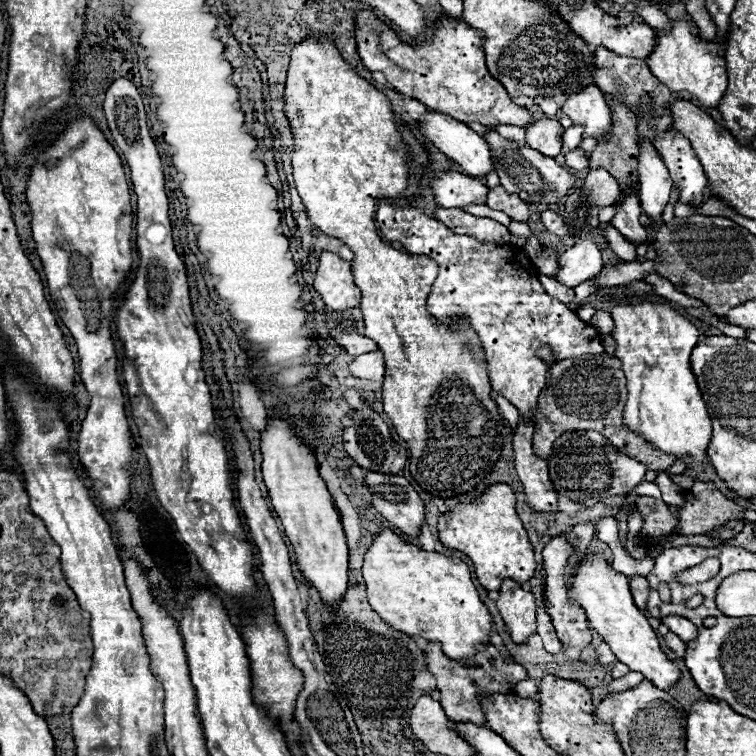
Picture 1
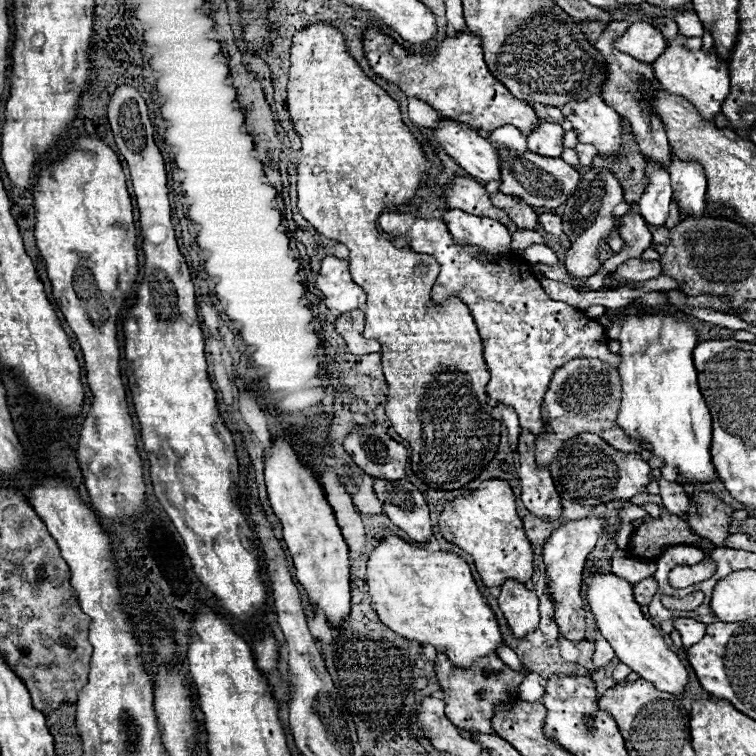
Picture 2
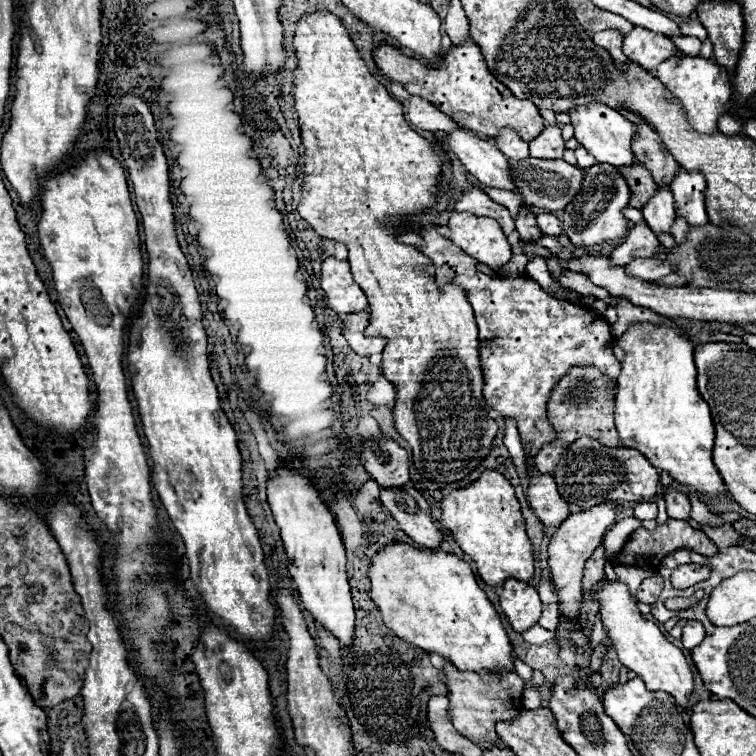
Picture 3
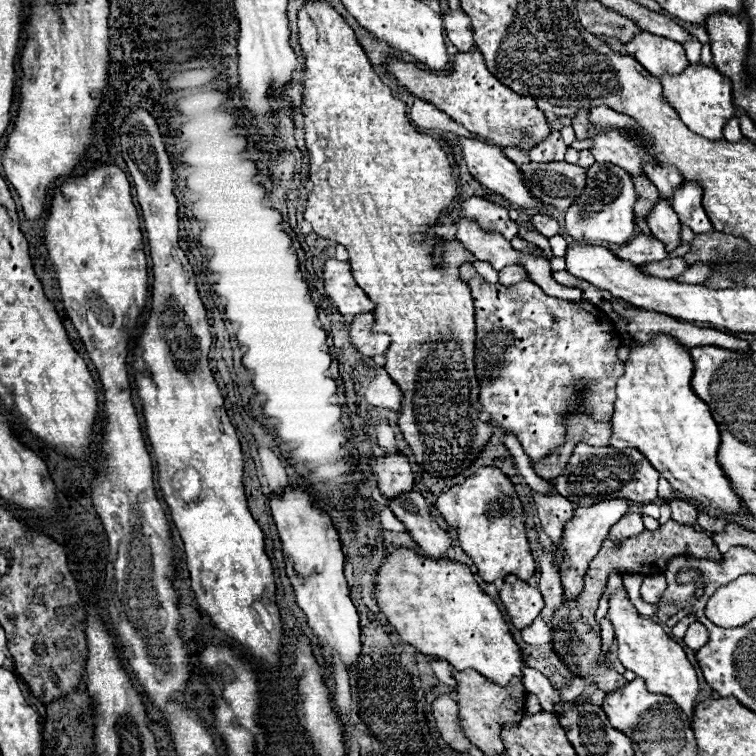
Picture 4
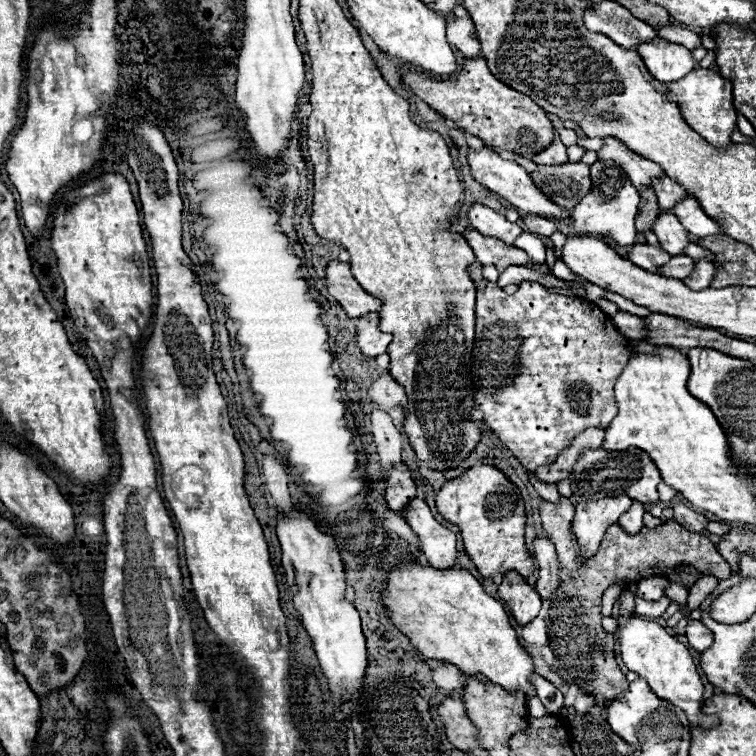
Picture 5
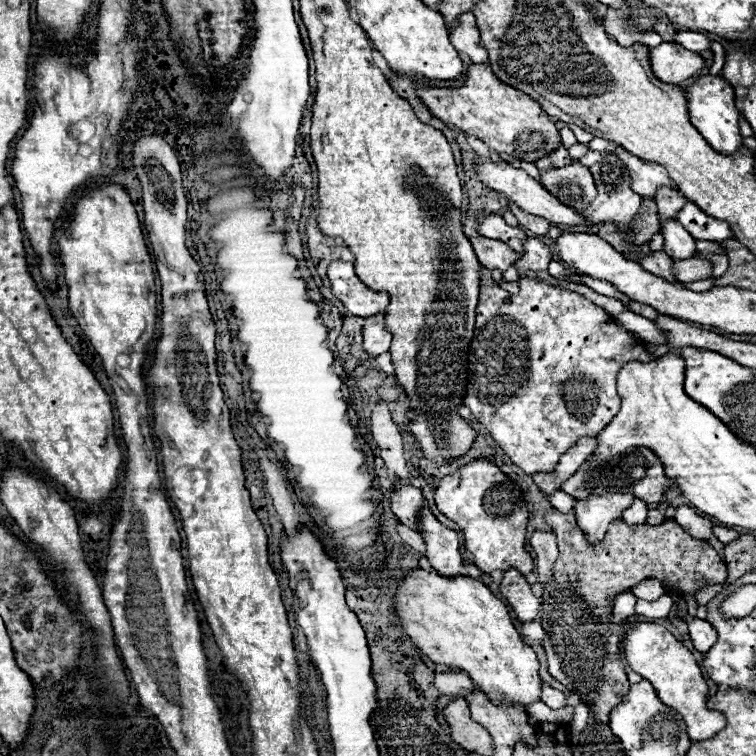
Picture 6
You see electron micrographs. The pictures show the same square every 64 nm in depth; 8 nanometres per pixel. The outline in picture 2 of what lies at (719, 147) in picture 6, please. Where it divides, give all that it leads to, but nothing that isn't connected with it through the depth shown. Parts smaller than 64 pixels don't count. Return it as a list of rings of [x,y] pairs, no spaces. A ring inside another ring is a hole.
[[[678,36],[676,40],[668,42],[666,52],[652,66],[654,76],[664,90],[668,90],[670,94],[678,94],[678,96],[686,98],[696,108],[696,112],[700,114],[700,118],[704,122],[712,122],[714,116],[720,112],[722,102],[730,94],[728,64],[724,60],[720,60],[714,50],[710,50],[710,52],[686,50],[684,40],[686,40],[684,36]]]

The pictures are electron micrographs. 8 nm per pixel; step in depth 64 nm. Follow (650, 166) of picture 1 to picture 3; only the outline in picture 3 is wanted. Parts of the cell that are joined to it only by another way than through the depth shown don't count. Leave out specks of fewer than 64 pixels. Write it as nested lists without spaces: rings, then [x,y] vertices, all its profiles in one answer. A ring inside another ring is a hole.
[[[658,188],[654,198],[650,198],[648,204],[644,206],[642,214],[652,232],[672,234],[672,224],[674,224],[676,212],[674,212],[674,200],[672,200],[670,188]]]

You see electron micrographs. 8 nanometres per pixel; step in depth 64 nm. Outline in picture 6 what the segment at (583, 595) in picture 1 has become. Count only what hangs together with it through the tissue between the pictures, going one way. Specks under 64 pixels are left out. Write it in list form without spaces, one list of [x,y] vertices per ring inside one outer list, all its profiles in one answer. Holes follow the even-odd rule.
[[[640,622],[628,628],[624,638],[624,652],[630,668],[642,678],[646,678],[654,686],[658,698],[684,718],[686,730],[692,742],[708,740],[726,726],[726,716],[722,716],[722,712],[714,712],[706,708],[708,684],[702,678],[702,672],[694,654],[680,640],[676,640],[676,636],[668,632],[664,626]]]

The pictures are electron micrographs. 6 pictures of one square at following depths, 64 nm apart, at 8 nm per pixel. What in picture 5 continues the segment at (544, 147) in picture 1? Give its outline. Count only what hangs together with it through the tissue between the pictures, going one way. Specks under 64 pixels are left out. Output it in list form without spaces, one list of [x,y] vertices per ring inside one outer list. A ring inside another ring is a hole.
[[[558,136],[554,138],[554,142],[540,154],[532,156],[532,160],[536,164],[542,164],[542,166],[550,166],[550,164],[566,164],[568,162],[568,156],[566,156],[566,146],[558,140]]]

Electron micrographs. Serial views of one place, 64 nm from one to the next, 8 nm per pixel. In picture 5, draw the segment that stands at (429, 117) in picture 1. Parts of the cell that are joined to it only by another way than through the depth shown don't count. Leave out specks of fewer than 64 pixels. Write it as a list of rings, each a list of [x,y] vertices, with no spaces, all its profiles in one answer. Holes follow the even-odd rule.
[[[482,148],[480,152],[474,152],[470,150],[468,152],[468,162],[470,162],[470,172],[472,176],[482,184],[486,186],[488,190],[492,190],[494,194],[502,196],[504,200],[508,200],[512,206],[520,208],[524,214],[536,214],[536,216],[542,216],[542,218],[550,218],[550,220],[568,220],[570,218],[570,212],[560,208],[558,204],[554,204],[552,200],[548,200],[538,188],[536,184],[532,182],[532,178],[528,176],[528,172],[518,166],[516,162],[510,162],[510,160],[502,160],[498,156],[498,152],[494,152],[492,148]]]

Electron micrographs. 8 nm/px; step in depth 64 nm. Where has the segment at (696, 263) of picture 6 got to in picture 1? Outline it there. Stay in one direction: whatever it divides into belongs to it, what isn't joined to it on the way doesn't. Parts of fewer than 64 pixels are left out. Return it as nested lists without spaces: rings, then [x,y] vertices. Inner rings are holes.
[[[636,260],[636,262],[624,262],[614,268],[604,268],[596,278],[602,288],[612,288],[612,286],[622,286],[634,280],[644,280],[648,274],[654,274],[654,264],[652,260]]]

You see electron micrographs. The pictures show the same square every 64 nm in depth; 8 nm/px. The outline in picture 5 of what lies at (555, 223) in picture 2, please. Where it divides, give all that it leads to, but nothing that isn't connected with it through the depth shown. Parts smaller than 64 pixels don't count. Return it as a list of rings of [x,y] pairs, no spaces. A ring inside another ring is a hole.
[[[520,214],[522,218],[522,224],[528,232],[532,234],[538,234],[538,236],[550,236],[550,232],[556,230],[556,224],[548,218],[542,218],[542,216],[532,216],[532,214]]]

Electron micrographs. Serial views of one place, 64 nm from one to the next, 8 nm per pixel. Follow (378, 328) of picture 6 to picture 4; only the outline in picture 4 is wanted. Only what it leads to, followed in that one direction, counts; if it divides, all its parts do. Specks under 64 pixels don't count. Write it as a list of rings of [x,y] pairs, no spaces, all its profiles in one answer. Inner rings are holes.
[[[366,312],[362,316],[354,316],[352,326],[350,326],[352,344],[364,356],[370,356],[370,358],[384,354],[388,344],[390,344],[390,336],[388,334],[374,334],[372,326],[374,326],[374,314],[372,312]]]

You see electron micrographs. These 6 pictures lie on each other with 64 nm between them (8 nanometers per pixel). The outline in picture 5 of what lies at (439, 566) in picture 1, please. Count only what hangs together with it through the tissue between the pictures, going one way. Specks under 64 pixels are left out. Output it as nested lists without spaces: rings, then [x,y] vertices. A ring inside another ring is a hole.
[[[400,562],[386,580],[386,594],[384,594],[384,606],[390,610],[392,622],[400,628],[402,634],[406,634],[414,648],[418,648],[426,658],[442,660],[448,664],[458,666],[468,676],[482,676],[490,684],[498,684],[506,688],[508,692],[524,692],[526,700],[536,696],[534,686],[530,684],[530,676],[534,674],[534,662],[532,656],[526,652],[526,648],[518,642],[516,630],[510,624],[508,612],[504,606],[494,600],[490,594],[484,592],[482,584],[468,574],[466,570],[454,568],[454,570],[438,570],[432,566],[420,566],[418,562]]]

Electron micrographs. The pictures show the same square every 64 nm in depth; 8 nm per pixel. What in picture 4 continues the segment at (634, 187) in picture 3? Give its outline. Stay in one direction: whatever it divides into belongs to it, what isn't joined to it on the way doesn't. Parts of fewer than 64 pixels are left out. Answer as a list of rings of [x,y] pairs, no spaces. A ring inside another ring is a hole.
[[[646,176],[634,178],[634,186],[638,192],[638,202],[634,204],[634,212],[638,218],[648,218],[654,204],[658,202],[658,190],[654,188],[654,184],[648,182]]]

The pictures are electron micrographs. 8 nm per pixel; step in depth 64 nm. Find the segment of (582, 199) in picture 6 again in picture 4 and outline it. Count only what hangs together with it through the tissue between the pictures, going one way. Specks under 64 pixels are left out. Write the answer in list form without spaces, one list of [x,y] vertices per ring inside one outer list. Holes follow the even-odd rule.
[[[568,162],[522,164],[518,166],[528,182],[530,192],[548,206],[568,210],[586,188],[586,168]]]

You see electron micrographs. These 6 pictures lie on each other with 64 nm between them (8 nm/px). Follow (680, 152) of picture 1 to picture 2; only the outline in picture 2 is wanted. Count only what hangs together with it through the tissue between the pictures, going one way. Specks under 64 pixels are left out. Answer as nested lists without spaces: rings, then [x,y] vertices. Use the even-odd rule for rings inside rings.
[[[672,156],[672,164],[668,172],[672,178],[672,190],[678,208],[688,212],[690,218],[704,218],[706,176],[702,166]]]

